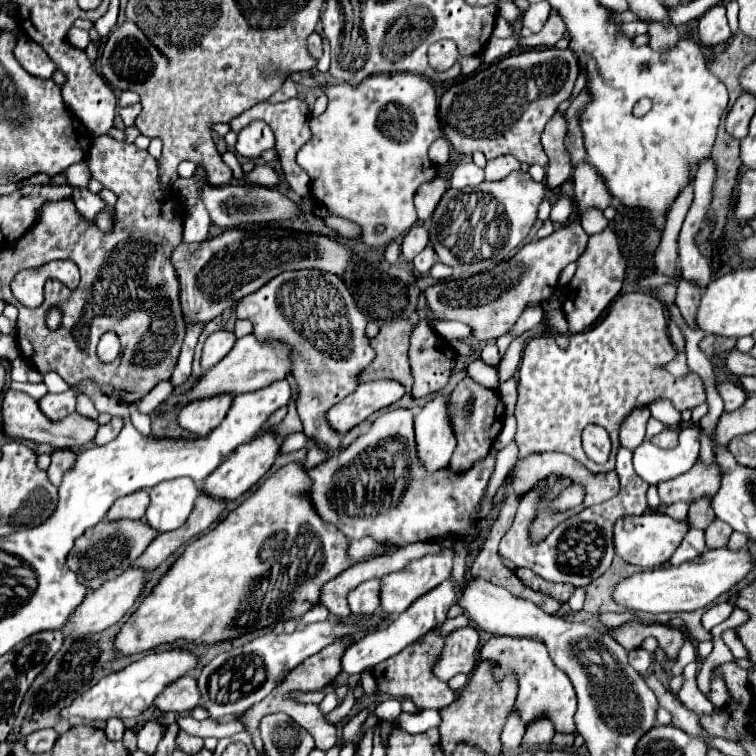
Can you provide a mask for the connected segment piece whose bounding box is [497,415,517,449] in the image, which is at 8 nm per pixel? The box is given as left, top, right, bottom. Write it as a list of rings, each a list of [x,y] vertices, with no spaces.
[[[509,415],[507,419],[505,419],[505,423],[503,423],[503,429],[501,429],[501,433],[499,433],[499,441],[501,441],[501,449],[515,437],[515,431],[517,431],[517,421],[515,421],[515,415]]]

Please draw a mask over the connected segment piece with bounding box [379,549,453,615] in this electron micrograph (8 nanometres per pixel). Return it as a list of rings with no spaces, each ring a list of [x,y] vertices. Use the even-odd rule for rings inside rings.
[[[445,549],[445,553],[441,553],[441,555],[421,557],[417,561],[411,561],[409,565],[405,565],[405,569],[385,575],[381,579],[381,593],[379,593],[381,611],[385,611],[389,615],[399,615],[399,613],[407,611],[409,605],[413,605],[421,595],[425,595],[431,589],[435,589],[437,585],[441,585],[449,577],[449,573],[451,573],[451,567],[453,567],[451,557],[453,557],[453,551]]]

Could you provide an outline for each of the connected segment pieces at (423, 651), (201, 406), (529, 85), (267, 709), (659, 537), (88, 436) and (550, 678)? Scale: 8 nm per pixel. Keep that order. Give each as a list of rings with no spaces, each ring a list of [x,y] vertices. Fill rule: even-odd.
[[[429,631],[423,641],[419,643],[413,643],[409,647],[405,647],[401,653],[385,659],[383,663],[375,665],[373,667],[373,677],[377,681],[377,687],[379,687],[379,695],[387,695],[387,697],[397,697],[397,699],[411,699],[419,709],[441,709],[445,705],[451,705],[455,699],[457,699],[457,693],[449,687],[449,683],[441,681],[435,673],[433,673],[433,667],[435,663],[439,661],[441,657],[441,651],[445,647],[445,639],[439,635],[439,631]]]
[[[219,393],[213,397],[191,401],[179,411],[179,423],[193,435],[205,435],[223,421],[231,403],[233,395],[229,393]]]
[[[531,49],[505,57],[443,93],[439,103],[443,135],[463,155],[481,151],[487,159],[495,159],[509,153],[529,165],[545,167],[549,159],[541,145],[541,133],[559,103],[569,99],[577,75],[577,57],[571,49]]]
[[[343,639],[343,641],[335,641],[335,643],[327,645],[327,647],[321,649],[319,653],[307,657],[297,669],[293,669],[293,671],[273,689],[273,693],[271,693],[265,701],[253,705],[253,709],[249,709],[249,711],[241,717],[241,721],[247,725],[247,731],[253,735],[255,745],[261,749],[261,753],[265,753],[265,751],[263,751],[263,741],[261,741],[261,737],[259,737],[259,733],[257,733],[257,725],[259,725],[261,717],[267,715],[267,713],[273,713],[273,711],[283,709],[283,697],[285,697],[285,695],[289,695],[289,693],[293,693],[293,691],[319,691],[319,689],[323,689],[329,681],[333,681],[335,675],[341,671],[341,653],[343,653],[347,647],[349,647],[349,643],[347,643],[347,639]]]
[[[643,513],[637,517],[625,517],[623,521],[617,521],[615,525],[615,545],[617,545],[617,555],[633,565],[641,565],[641,567],[663,567],[671,555],[675,553],[675,549],[679,547],[679,543],[683,541],[683,537],[687,535],[687,531],[691,529],[689,519],[673,519],[665,513]]]
[[[9,389],[3,399],[3,429],[11,437],[31,439],[35,443],[49,443],[53,447],[81,447],[81,445],[87,445],[95,439],[99,423],[95,419],[83,417],[79,413],[71,413],[69,417],[65,417],[65,421],[53,423],[53,421],[45,419],[45,415],[41,415],[37,401],[33,397],[29,397],[27,393]]]
[[[491,637],[479,651],[481,659],[493,659],[499,663],[495,677],[503,677],[509,671],[515,671],[519,677],[519,695],[515,707],[521,711],[521,719],[525,723],[533,721],[533,717],[547,715],[555,721],[555,731],[573,733],[575,731],[575,711],[577,697],[573,693],[573,685],[569,677],[551,661],[549,651],[539,639],[519,639],[519,637]]]

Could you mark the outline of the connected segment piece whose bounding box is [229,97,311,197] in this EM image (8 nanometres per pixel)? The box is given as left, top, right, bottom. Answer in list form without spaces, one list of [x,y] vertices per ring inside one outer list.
[[[295,97],[295,99],[289,99],[289,101],[283,101],[283,103],[277,103],[277,105],[271,105],[271,103],[263,101],[263,103],[257,103],[255,107],[251,107],[249,111],[237,115],[233,121],[229,121],[229,127],[231,127],[231,131],[239,133],[245,125],[249,125],[249,123],[255,121],[255,119],[261,119],[261,121],[269,123],[269,127],[273,129],[273,133],[275,133],[275,151],[277,151],[277,157],[279,157],[279,161],[281,161],[283,175],[285,175],[289,187],[291,187],[299,197],[305,197],[305,195],[309,193],[309,175],[297,165],[295,155],[297,155],[297,151],[299,151],[299,149],[309,141],[309,137],[311,137],[311,129],[309,129],[309,107],[307,107],[307,103],[301,101],[301,99],[297,99],[297,97]]]

